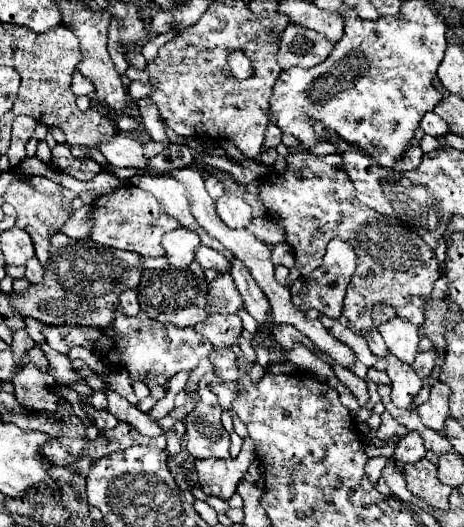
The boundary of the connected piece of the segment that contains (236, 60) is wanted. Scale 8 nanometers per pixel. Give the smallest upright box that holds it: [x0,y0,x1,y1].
[227,50,253,80]

